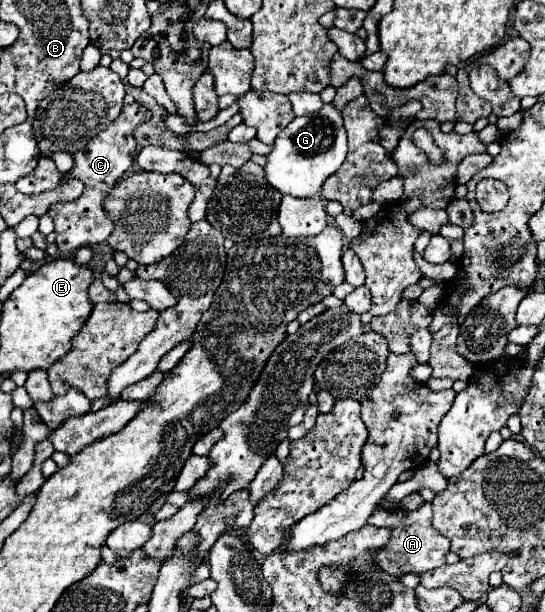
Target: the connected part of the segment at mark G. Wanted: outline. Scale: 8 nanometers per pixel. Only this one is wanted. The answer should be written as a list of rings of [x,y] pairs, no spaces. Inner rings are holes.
[[[325,104],[317,114],[295,118],[285,130],[281,130],[273,144],[273,150],[267,154],[263,172],[267,182],[281,194],[289,194],[293,198],[311,198],[321,190],[325,178],[339,170],[345,156],[347,132],[341,112],[331,104]]]

